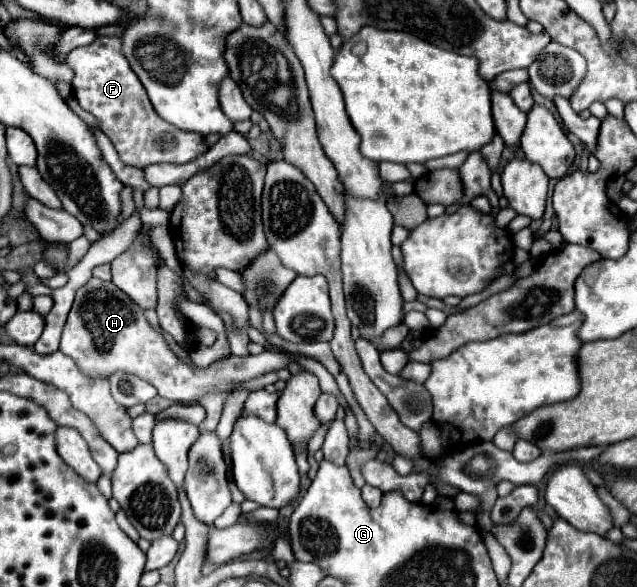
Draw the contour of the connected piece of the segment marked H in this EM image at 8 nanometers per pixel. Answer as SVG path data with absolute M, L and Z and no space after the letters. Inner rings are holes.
M91 277L83 287L77 289L59 349L65 355L73 357L79 369L83 369L83 373L89 373L91 377L97 375L109 377L117 369L125 373L137 373L137 377L155 385L159 395L173 403L193 403L193 401L199 403L199 399L209 393L231 393L235 385L261 377L269 371L287 369L299 357L305 357L305 355L263 351L259 355L247 355L247 357L229 355L227 359L215 361L207 367L191 365L179 359L169 349L165 339L147 323L143 311L137 309L137 305L133 305L133 301L129 301L129 297L121 293L121 289L97 277Z

